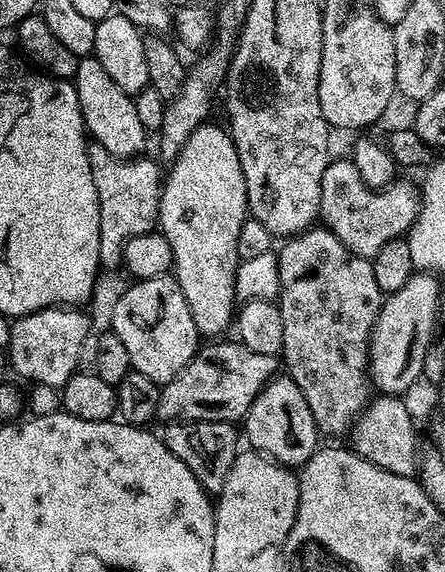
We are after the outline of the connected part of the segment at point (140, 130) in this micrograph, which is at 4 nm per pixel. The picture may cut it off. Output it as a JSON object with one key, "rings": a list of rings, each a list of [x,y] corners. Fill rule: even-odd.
{"rings":[[[86,56],[77,61],[75,87],[79,106],[83,114],[85,131],[91,137],[92,143],[103,146],[103,150],[115,154],[120,160],[132,160],[140,157],[145,148],[147,133],[143,122],[139,122],[139,114],[135,110],[133,97],[128,96],[115,81],[103,70],[96,56]]]}

